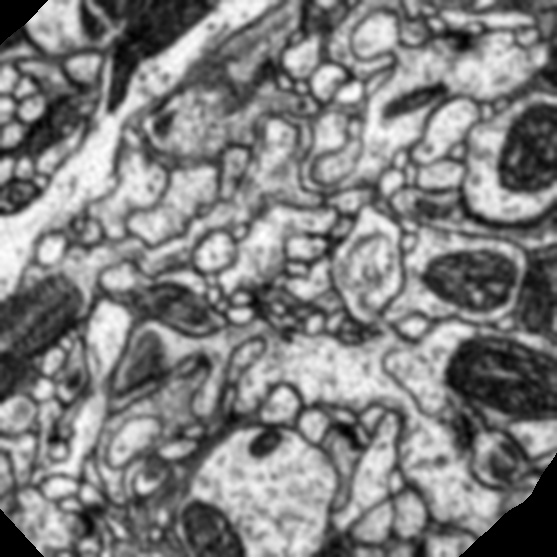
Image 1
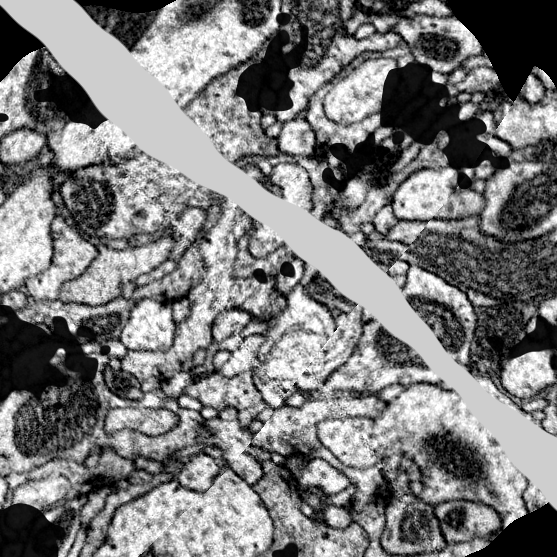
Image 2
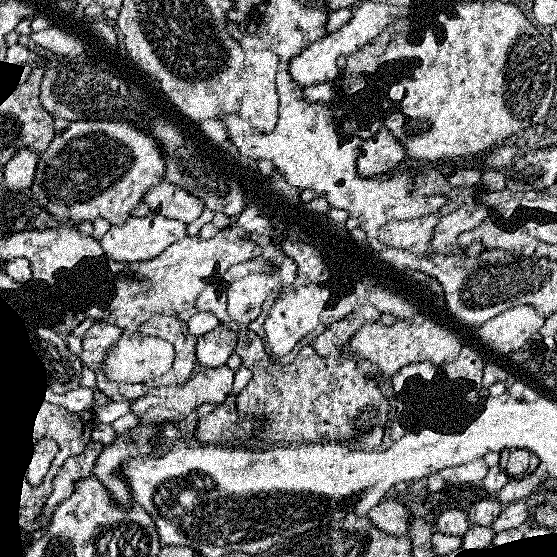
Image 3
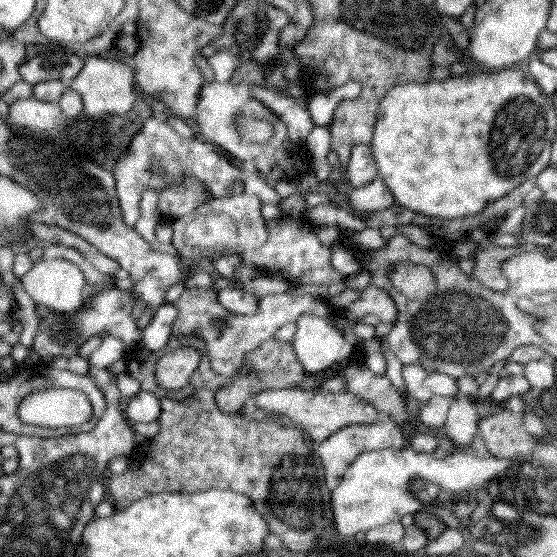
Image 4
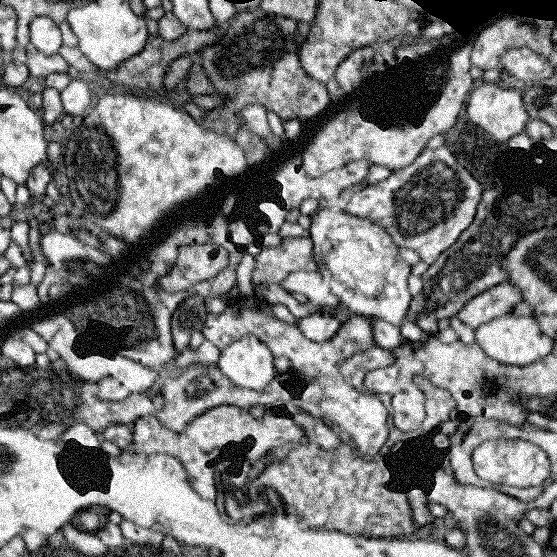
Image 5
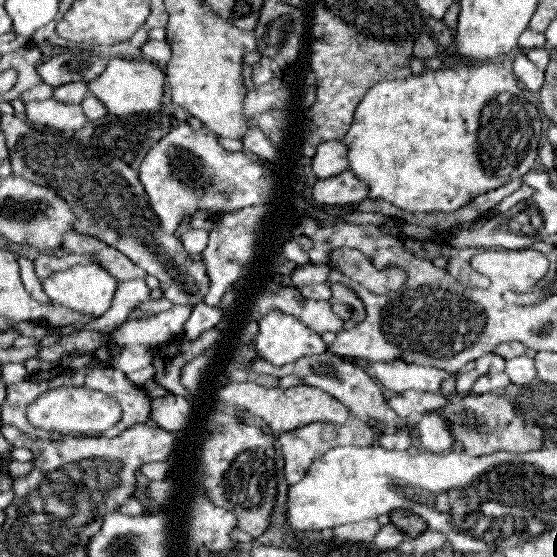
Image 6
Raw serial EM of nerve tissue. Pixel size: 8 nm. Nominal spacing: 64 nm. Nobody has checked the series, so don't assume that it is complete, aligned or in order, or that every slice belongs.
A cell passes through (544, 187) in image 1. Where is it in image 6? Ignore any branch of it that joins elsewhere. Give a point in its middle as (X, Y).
(32, 215)

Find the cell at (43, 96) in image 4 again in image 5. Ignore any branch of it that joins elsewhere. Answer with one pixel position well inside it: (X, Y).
(536, 129)

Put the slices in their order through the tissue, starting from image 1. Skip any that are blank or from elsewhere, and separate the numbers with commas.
1, 3, 5, 2, 6, 4

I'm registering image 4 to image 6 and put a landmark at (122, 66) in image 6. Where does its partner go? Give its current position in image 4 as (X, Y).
(96, 61)

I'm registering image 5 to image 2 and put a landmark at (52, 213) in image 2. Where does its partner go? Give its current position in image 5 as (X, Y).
(205, 501)

